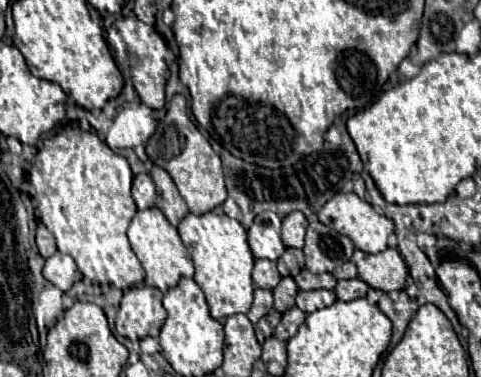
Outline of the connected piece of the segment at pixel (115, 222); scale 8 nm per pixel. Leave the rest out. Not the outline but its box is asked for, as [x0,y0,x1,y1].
[20,122,144,288]

